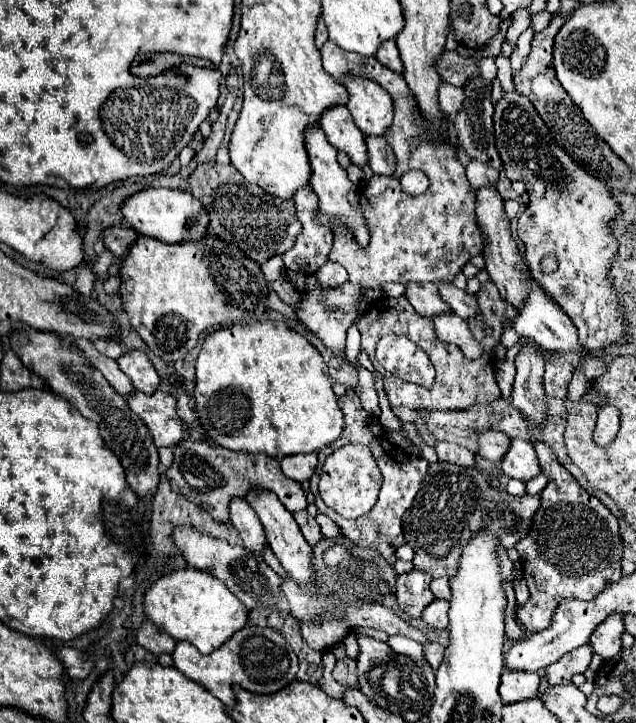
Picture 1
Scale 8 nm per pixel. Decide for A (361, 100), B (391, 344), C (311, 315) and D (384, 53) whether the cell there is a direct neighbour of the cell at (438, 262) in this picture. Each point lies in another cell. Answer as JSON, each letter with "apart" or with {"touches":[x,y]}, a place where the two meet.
{"A":{"touches":[383,89]},"B":"apart","C":{"touches":[362,285]},"D":{"touches":[386,66]}}

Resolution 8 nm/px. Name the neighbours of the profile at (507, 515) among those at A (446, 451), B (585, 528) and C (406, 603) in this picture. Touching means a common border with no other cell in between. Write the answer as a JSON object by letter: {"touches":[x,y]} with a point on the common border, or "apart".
{"A":{"touches":[457,464]},"B":{"touches":[531,522]},"C":{"touches":[424,571]}}

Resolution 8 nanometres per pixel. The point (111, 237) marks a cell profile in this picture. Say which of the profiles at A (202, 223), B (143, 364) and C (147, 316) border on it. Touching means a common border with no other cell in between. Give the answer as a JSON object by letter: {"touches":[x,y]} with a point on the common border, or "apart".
{"A":{"touches":[132,228]},"B":"apart","C":{"touches":[130,247]}}

